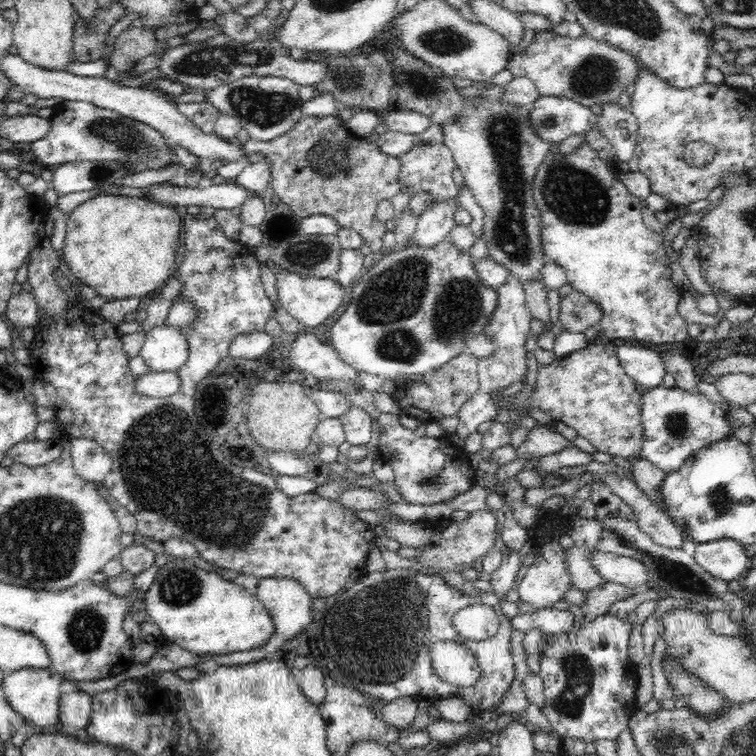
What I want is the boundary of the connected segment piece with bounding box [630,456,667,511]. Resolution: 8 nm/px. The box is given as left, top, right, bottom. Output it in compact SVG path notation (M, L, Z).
M641 456L630 459L630 462L632 463L631 472L633 472L634 482L644 494L650 497L650 500L658 508L664 511L664 501L662 501L662 495L660 495L660 486L662 486L667 474Z

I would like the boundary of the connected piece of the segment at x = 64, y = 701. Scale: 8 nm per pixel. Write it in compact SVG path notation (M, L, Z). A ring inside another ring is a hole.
M84 691L61 693L59 722L61 730L69 733L72 730L86 729L92 718L92 696Z

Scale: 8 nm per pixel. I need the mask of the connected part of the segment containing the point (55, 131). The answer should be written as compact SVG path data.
M63 101L55 106L51 116L50 133L41 140L29 144L23 148L24 152L32 158L32 161L40 163L44 168L48 166L62 166L68 162L98 162L116 160L117 162L135 162L136 174L145 170L159 170L174 163L174 149L168 145L160 132L146 124L137 122L133 118L122 116L110 109L100 108L91 102Z

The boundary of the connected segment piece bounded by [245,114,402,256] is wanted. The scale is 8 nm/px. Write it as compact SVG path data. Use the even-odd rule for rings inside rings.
M303 114L289 132L270 142L249 139L245 144L245 152L251 158L253 153L262 153L263 157L270 160L272 166L270 187L274 195L290 207L291 214L299 219L314 215L332 217L338 221L341 228L358 232L363 242L369 244L374 255L379 256L384 252L382 237L389 228L376 219L376 209L382 200L391 201L400 192L398 178L402 162L396 156L383 154L378 142L369 142L367 138L357 138L335 115L322 117Z

